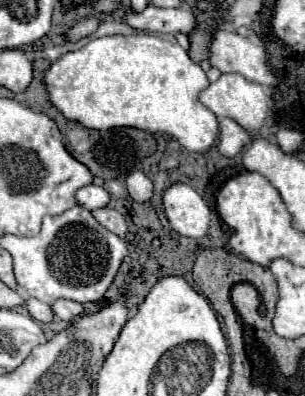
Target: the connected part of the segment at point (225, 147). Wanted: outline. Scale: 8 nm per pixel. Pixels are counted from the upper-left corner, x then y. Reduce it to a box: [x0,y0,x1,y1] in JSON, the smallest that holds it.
[217,119,251,157]

